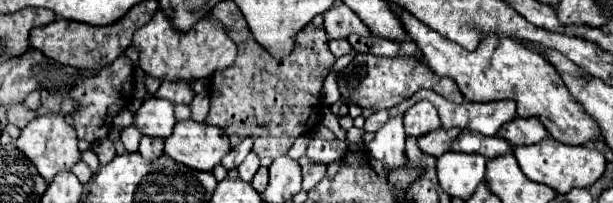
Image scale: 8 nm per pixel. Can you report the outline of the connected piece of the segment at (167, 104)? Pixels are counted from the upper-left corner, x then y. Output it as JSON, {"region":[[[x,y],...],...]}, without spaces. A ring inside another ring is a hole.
{"region":[[[150,98],[146,100],[140,110],[136,112],[134,124],[146,136],[160,136],[166,138],[172,134],[176,116],[174,116],[174,102],[164,98]]]}

